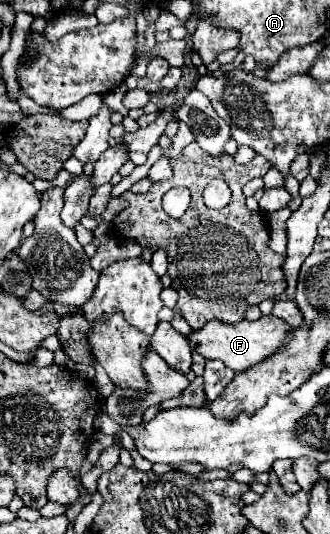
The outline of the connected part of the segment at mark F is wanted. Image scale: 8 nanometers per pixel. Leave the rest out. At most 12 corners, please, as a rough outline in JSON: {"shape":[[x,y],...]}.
{"shape":[[270,315],[208,321],[190,339],[240,373],[272,357],[294,327]]}

